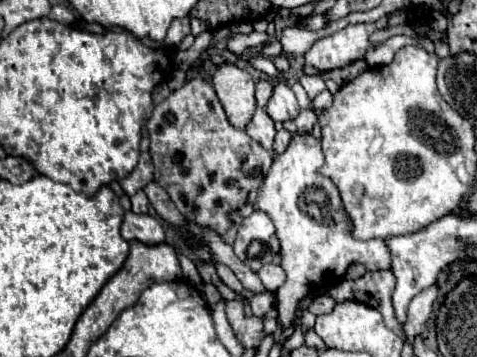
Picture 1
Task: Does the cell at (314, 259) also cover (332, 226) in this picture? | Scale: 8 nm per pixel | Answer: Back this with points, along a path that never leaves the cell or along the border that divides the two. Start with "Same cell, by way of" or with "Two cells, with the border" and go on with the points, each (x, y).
Same cell, by way of (316, 261), (330, 252)

